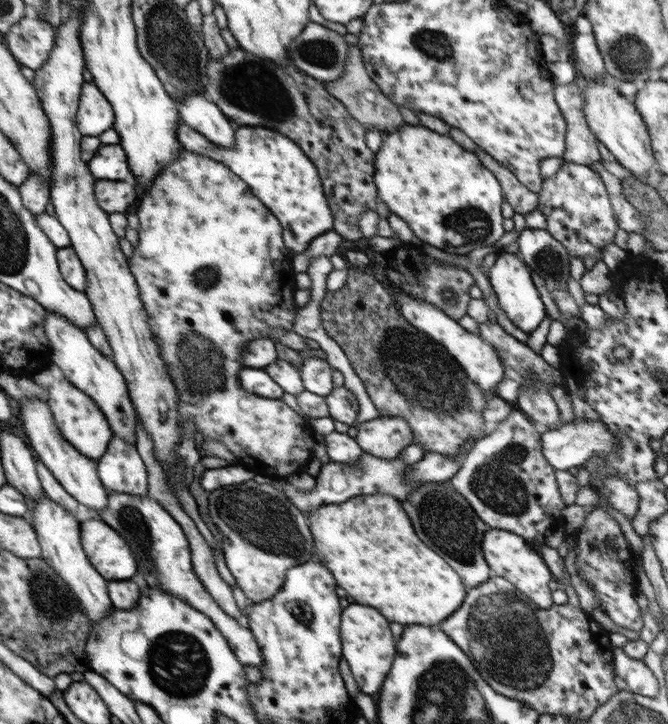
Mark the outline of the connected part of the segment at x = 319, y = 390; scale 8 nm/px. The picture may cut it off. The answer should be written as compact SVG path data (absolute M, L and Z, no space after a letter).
M308 357L299 371L308 392L326 397L333 391L331 366L326 359Z

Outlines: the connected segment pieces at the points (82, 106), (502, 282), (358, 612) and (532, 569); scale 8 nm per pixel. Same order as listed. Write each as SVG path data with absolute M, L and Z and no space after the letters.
M85 82L82 85L79 107L75 123L81 136L101 137L108 129L113 128L115 114L112 105L102 95L95 84Z
M504 251L497 253L497 259L487 275L506 316L512 321L512 324L515 324L526 334L535 331L547 317L544 303L540 299L540 293L538 293L530 275L531 270L522 257Z
M352 604L352 606L344 608L344 612L342 612L342 624L340 624L339 631L341 653L354 674L360 692L376 697L382 688L386 675L390 672L392 660L394 660L397 651L394 636L390 632L390 624L386 622L386 618L378 610L362 606L362 604Z
M490 529L490 532L484 533L481 549L494 576L508 580L520 592L523 592L535 606L547 609L553 605L553 592L548 587L548 583L554 580L554 576L542 559L541 554L527 540L513 532Z

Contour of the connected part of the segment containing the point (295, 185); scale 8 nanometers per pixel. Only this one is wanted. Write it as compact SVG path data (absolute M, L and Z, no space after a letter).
M181 121L177 128L178 140L183 148L203 154L225 164L234 174L244 180L252 194L257 196L280 221L283 241L292 257L306 252L310 242L333 229L333 216L323 184L314 163L291 138L268 128L250 126L236 127L238 142L230 148L219 147L197 130Z

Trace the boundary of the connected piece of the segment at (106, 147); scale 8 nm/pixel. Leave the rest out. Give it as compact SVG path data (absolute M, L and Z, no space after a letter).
M102 142L87 165L97 180L122 180L132 185L137 182L130 170L126 153L119 144Z

